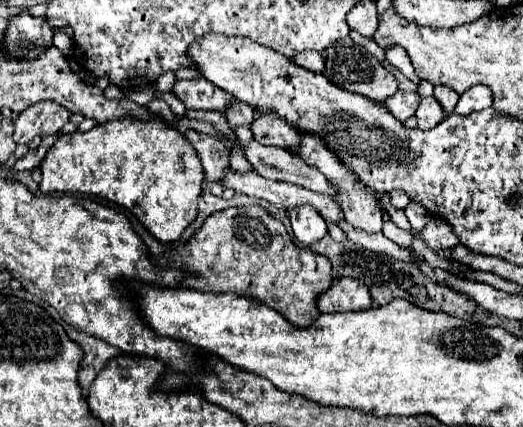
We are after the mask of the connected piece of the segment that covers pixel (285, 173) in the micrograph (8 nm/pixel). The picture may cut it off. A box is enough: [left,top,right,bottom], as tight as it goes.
[240,140,336,196]

